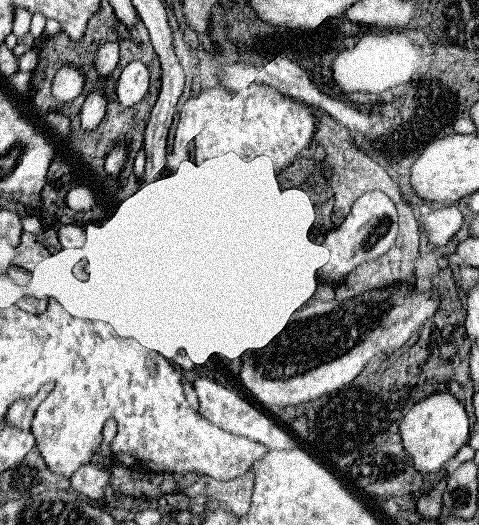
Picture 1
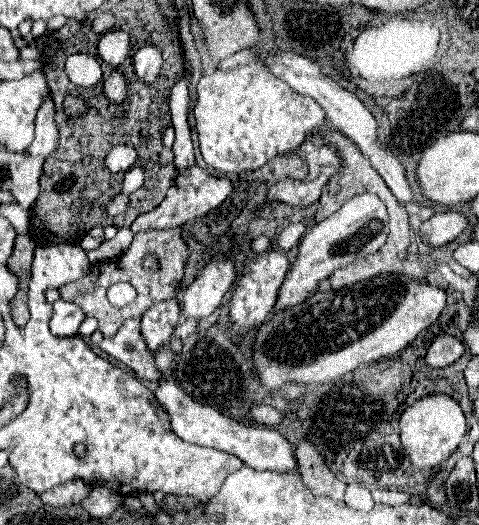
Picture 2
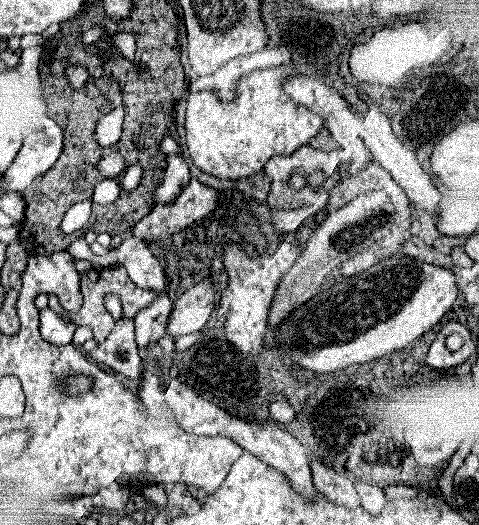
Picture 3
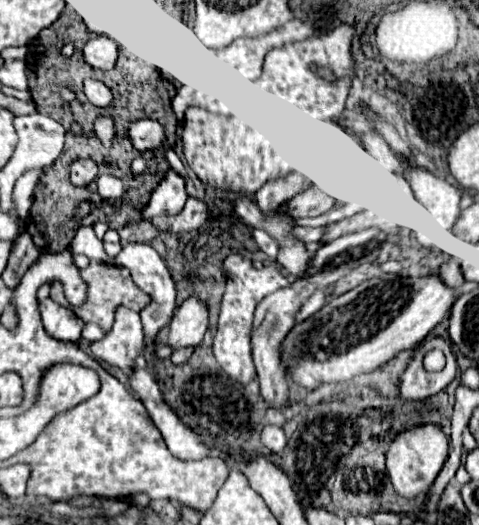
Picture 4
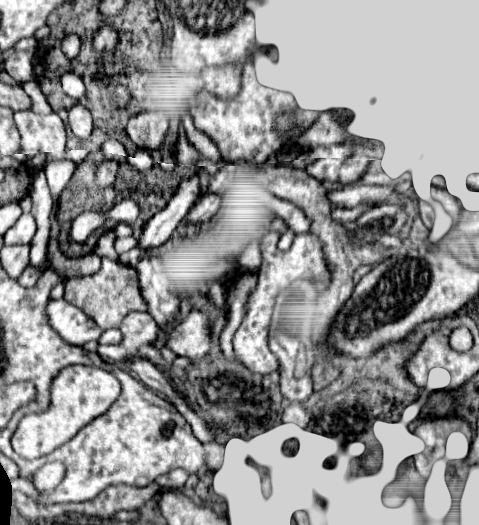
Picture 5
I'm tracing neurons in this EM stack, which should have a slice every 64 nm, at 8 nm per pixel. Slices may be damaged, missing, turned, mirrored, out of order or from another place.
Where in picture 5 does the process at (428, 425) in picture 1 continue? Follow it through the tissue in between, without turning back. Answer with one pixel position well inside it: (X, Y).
(439, 446)

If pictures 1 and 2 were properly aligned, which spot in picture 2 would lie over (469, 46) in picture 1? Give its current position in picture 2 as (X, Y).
(473, 34)

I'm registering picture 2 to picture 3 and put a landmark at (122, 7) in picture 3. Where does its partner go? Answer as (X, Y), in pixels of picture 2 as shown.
(128, 0)

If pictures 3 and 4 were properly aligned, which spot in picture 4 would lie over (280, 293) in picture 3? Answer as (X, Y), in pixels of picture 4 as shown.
(266, 314)

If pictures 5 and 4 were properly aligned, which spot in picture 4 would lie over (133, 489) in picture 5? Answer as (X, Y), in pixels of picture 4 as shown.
(96, 498)

